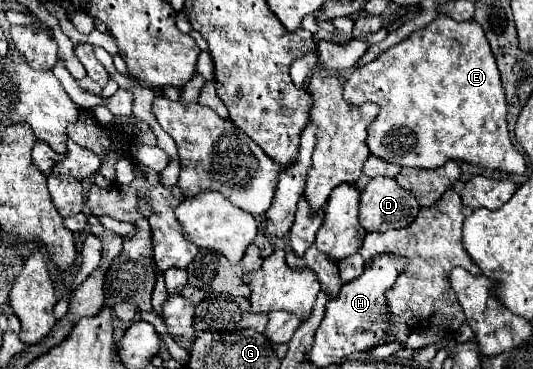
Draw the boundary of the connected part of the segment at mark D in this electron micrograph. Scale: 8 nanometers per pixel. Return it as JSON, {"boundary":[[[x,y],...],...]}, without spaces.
{"boundary":[[[375,176],[367,182],[367,186],[361,190],[361,204],[359,204],[359,222],[367,232],[387,232],[393,228],[405,228],[409,226],[417,214],[419,214],[419,202],[417,198],[401,188],[395,178],[389,176]]]}

